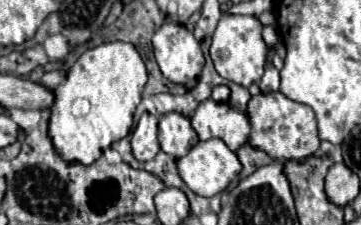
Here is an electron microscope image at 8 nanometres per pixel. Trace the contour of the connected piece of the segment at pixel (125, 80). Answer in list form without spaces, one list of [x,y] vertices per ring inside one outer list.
[[[109,41],[83,51],[67,69],[65,81],[53,91],[55,101],[51,105],[47,135],[55,153],[71,165],[95,163],[111,143],[129,135],[145,83],[145,63],[131,43]]]

